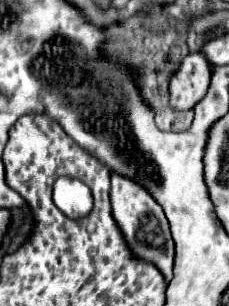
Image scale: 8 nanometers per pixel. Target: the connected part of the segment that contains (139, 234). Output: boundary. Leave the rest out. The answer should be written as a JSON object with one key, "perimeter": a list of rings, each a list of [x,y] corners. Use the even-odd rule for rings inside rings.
{"perimeter":[[[112,173],[112,191],[110,191],[110,201],[112,201],[112,215],[116,223],[120,225],[130,249],[134,251],[136,257],[152,261],[166,277],[166,281],[172,279],[172,261],[174,261],[174,241],[170,235],[170,225],[168,219],[158,205],[158,201],[136,181]]]}

